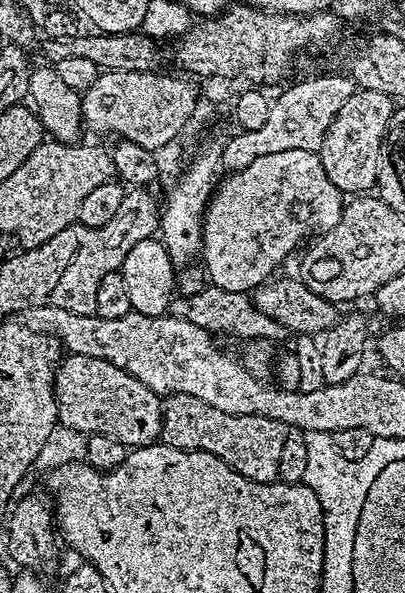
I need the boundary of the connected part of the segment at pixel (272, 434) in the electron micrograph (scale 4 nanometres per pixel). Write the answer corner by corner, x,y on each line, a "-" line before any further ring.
175,392
165,397
162,406
161,439
174,448
212,454
257,484
273,484
279,479
280,460
275,454
280,448
280,428
265,416
230,414
216,410
208,402
200,402
200,398
192,398
192,394

